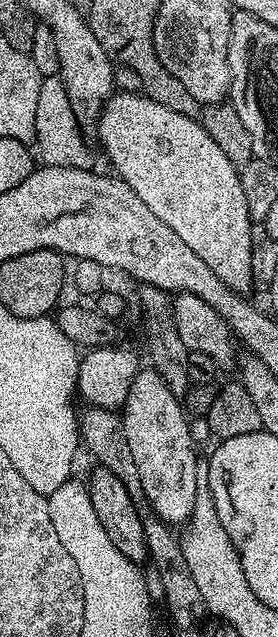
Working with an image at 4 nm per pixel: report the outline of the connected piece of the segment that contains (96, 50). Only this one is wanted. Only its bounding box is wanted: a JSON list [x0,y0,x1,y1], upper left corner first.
[49,17,115,124]

